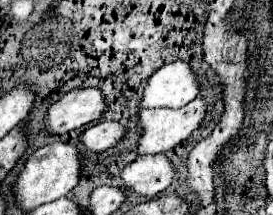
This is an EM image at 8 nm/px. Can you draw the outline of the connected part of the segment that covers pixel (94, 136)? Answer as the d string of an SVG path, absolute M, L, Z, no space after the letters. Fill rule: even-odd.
M98 122L84 130L82 144L90 152L104 152L114 148L126 136L126 126L120 122Z

